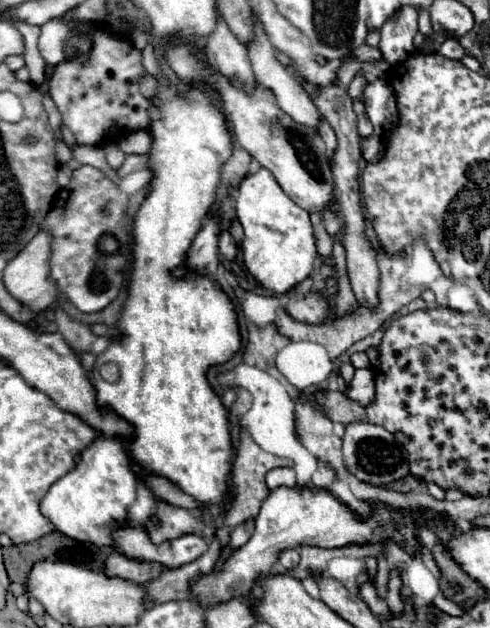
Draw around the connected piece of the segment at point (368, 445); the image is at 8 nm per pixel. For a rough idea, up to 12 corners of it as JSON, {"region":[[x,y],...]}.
{"region":[[371,422],[343,436],[345,468],[363,482],[409,474],[407,450]]}

